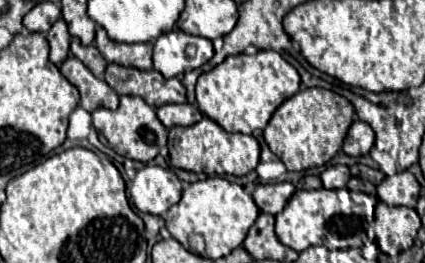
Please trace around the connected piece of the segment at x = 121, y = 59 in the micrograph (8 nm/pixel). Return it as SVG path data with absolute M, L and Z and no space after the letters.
M97 27L95 47L105 57L107 63L117 63L117 65L125 65L125 67L137 67L137 69L151 69L153 67L151 65L153 43L137 43L137 45L117 43L117 41L111 41L107 37L103 27Z

